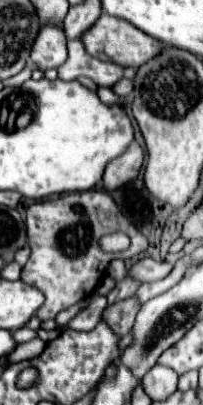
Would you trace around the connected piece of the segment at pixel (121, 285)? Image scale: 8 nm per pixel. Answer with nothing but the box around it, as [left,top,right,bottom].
[108,279,138,305]

